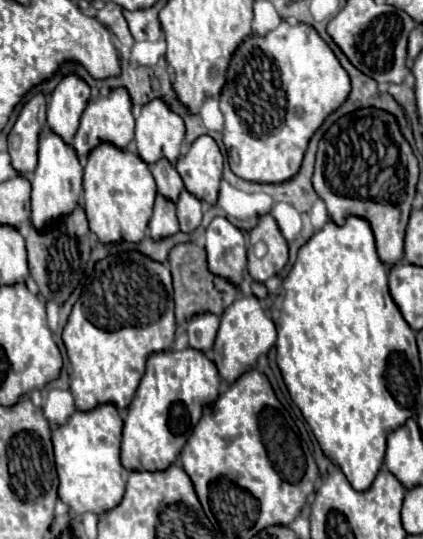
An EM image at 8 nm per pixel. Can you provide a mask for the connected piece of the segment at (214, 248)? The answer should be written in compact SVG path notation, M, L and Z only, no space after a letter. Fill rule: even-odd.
M214 217L210 221L210 225L206 227L206 251L208 251L208 265L210 265L210 271L240 285L244 275L242 271L246 269L246 239L244 239L244 233L234 227L226 217Z

